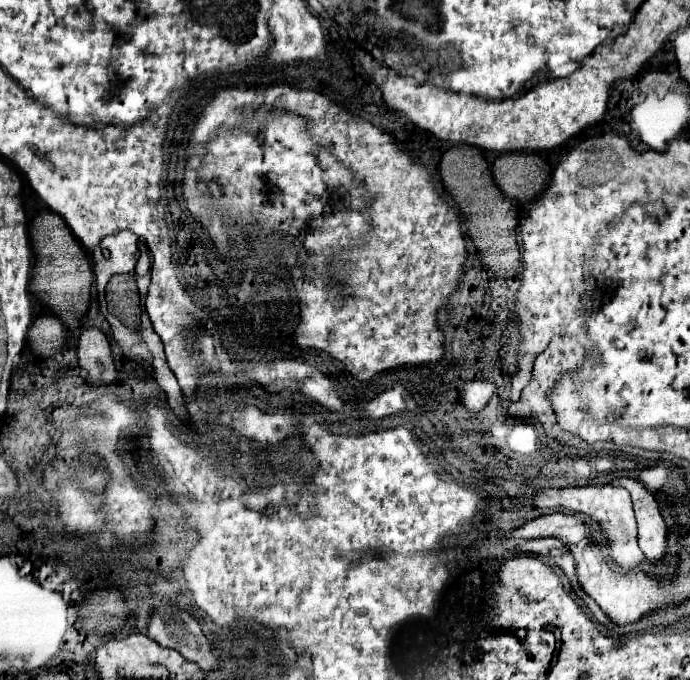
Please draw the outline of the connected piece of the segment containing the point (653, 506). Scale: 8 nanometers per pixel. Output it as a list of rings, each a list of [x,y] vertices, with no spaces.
[[[617,478],[613,484],[629,490],[631,494],[637,528],[639,528],[639,534],[637,534],[639,548],[643,550],[645,558],[653,564],[663,564],[663,560],[667,558],[669,530],[663,522],[663,516],[659,512],[659,506],[653,494],[633,478]]]

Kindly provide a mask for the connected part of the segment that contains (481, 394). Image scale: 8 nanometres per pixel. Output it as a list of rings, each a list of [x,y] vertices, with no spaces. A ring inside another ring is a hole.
[[[471,380],[471,382],[465,382],[465,396],[463,396],[463,402],[465,402],[465,408],[469,412],[479,412],[487,406],[489,398],[495,394],[497,390],[497,384],[495,382],[485,382],[485,380]]]

